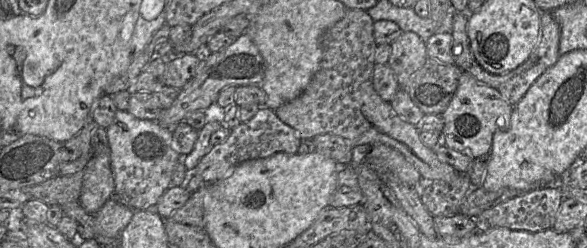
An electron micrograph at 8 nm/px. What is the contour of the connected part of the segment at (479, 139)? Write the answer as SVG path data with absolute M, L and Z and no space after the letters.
M463 72L451 102L442 114L444 129L441 142L471 158L484 157L490 153L494 133L508 129L513 108L498 90Z

